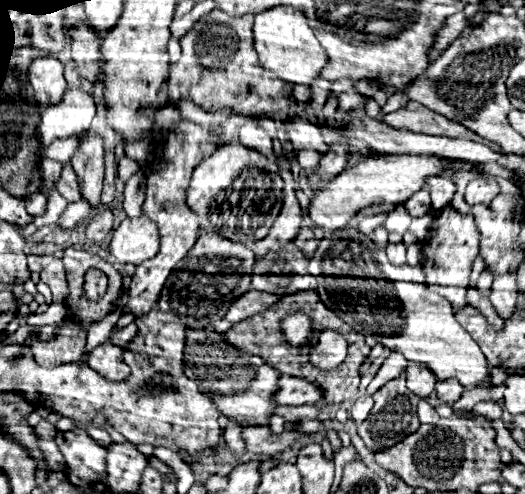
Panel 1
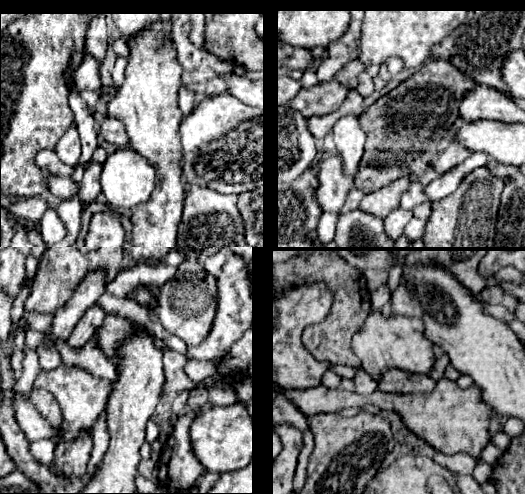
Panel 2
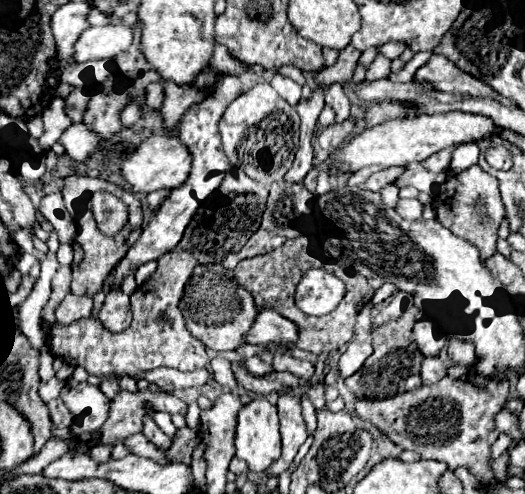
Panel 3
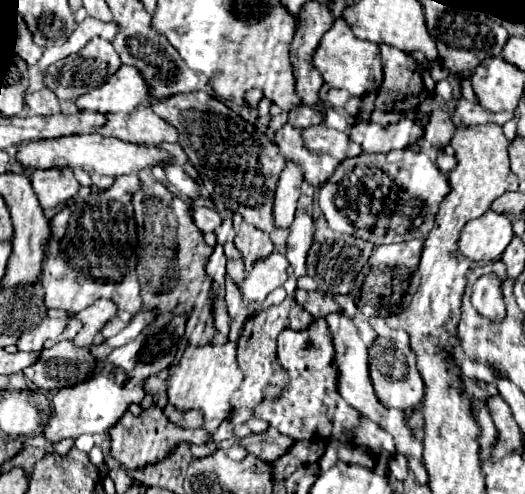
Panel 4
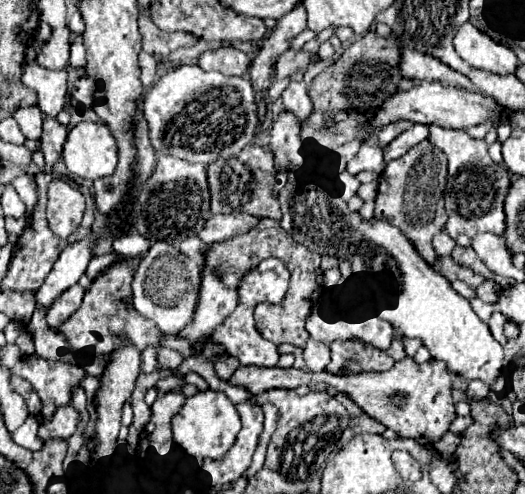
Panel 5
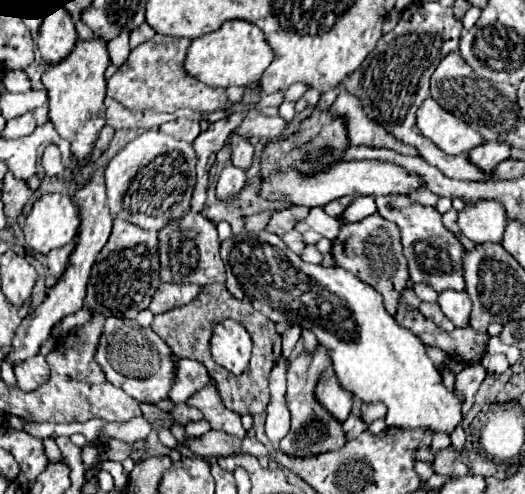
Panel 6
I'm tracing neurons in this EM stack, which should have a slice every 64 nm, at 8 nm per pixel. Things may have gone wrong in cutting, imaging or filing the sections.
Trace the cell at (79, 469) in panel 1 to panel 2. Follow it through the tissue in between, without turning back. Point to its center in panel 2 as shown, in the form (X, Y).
(82, 396)

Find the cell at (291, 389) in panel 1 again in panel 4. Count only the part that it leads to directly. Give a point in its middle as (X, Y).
(349, 352)

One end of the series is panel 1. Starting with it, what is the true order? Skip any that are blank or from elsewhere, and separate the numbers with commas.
1, 3, 6, 5, 2, 4

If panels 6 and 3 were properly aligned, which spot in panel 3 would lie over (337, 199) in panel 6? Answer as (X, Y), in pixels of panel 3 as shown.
(440, 152)

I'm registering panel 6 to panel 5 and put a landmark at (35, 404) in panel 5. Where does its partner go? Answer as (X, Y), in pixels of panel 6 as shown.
(17, 472)

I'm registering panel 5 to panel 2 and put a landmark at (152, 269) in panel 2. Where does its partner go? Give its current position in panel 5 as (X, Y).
(127, 255)

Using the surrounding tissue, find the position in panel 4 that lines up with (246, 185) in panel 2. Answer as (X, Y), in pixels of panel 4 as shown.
(361, 234)

